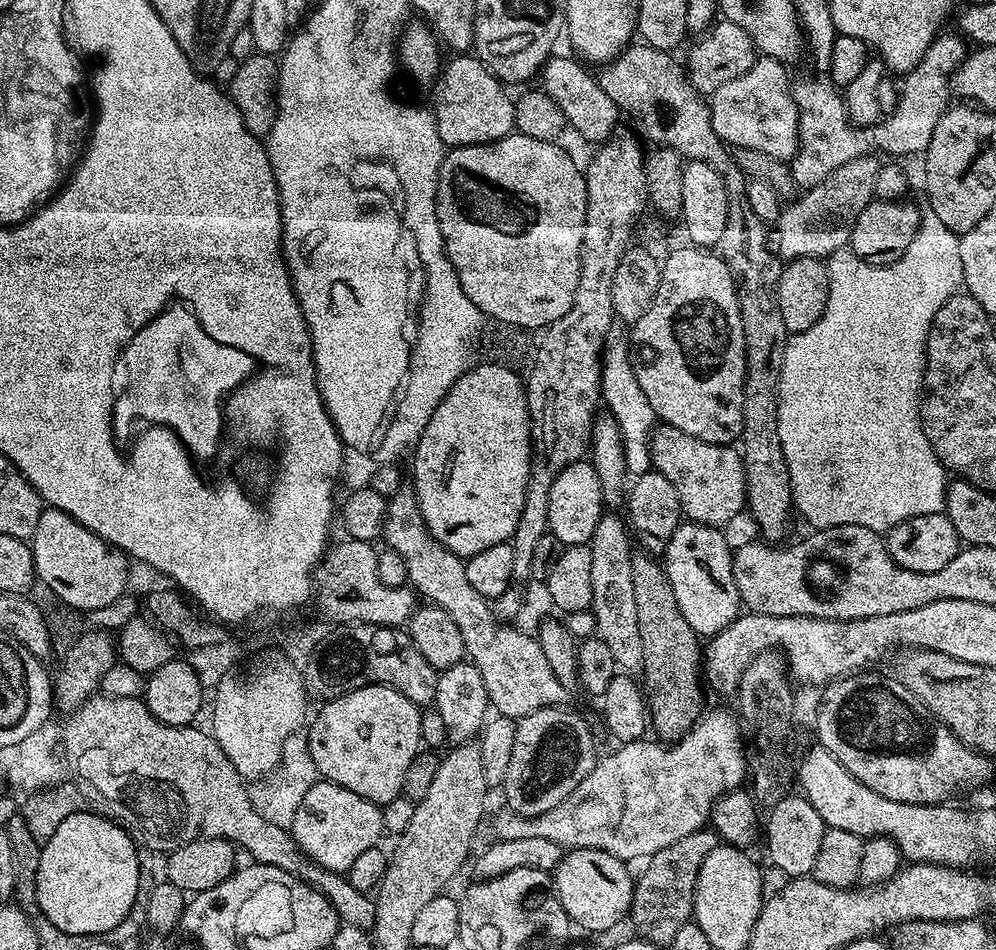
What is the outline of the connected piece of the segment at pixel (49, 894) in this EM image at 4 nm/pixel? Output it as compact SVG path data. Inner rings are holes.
M92 810L71 814L42 844L37 872L39 915L72 933L109 934L131 913L139 888L138 844L115 819L95 816Z

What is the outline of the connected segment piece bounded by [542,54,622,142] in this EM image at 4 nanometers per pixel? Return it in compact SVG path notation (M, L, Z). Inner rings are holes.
M553 55L544 65L542 69L543 91L548 92L550 98L554 98L554 102L558 102L558 106L564 111L565 121L582 139L603 142L613 135L615 128L612 127L615 126L616 119L622 116L621 109L616 107L610 94L602 90L599 79L593 73L591 76L583 68L585 65L579 59L569 56Z

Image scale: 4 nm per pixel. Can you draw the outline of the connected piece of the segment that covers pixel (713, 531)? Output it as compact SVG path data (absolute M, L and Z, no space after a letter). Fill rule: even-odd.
M682 522L674 530L668 548L662 554L664 571L674 586L678 610L701 637L711 638L741 615L742 605L732 569L733 549L719 527L711 524Z

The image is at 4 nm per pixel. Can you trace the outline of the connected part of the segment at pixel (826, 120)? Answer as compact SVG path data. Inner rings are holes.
M937 35L926 54L922 54L922 62L918 62L918 66L914 66L914 70L903 77L904 84L902 80L899 85L898 106L871 127L853 127L848 119L848 107L844 105L843 95L827 79L791 81L792 97L800 111L800 145L796 148L796 155L792 157L790 165L793 177L801 189L807 190L822 183L838 166L854 158L869 155L873 151L872 144L877 148L877 153L889 152L892 155L889 157L892 158L908 156L911 152L920 154L927 149L938 118L950 106L948 96L950 97L952 75L966 55L966 40L963 35L944 35Z

